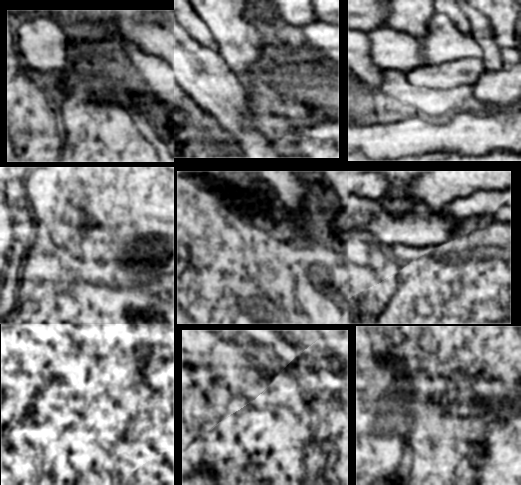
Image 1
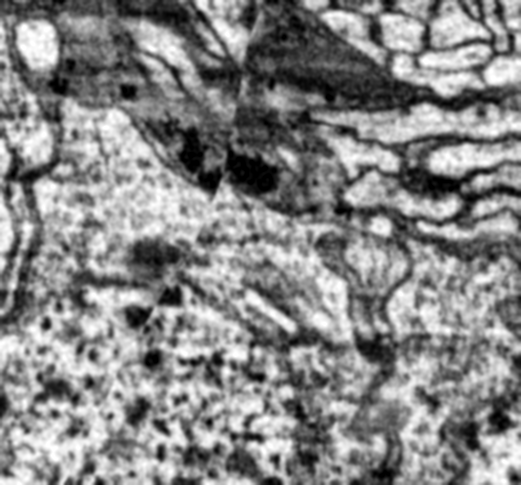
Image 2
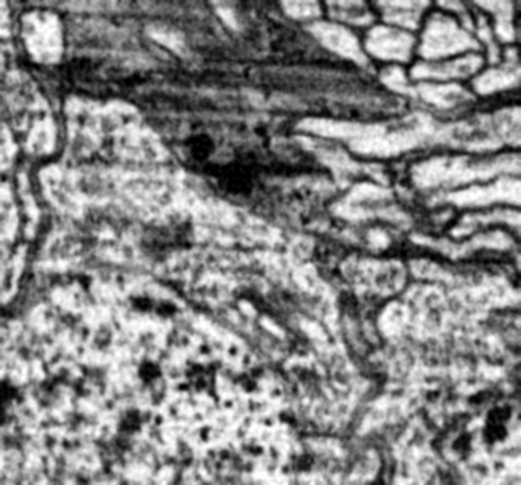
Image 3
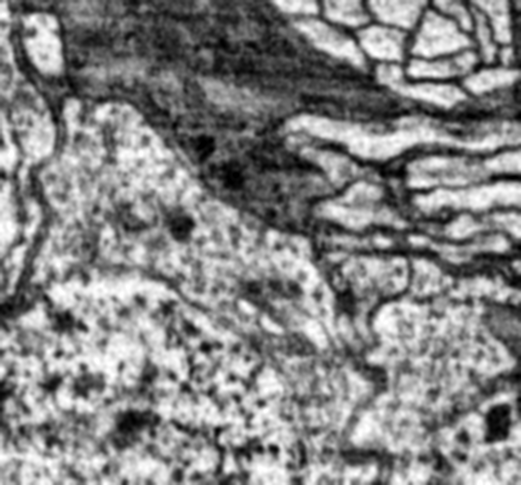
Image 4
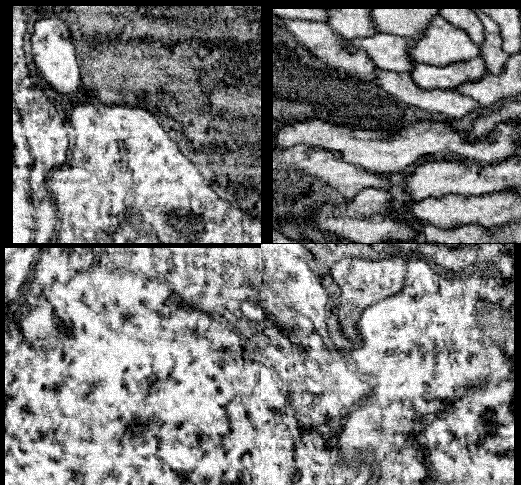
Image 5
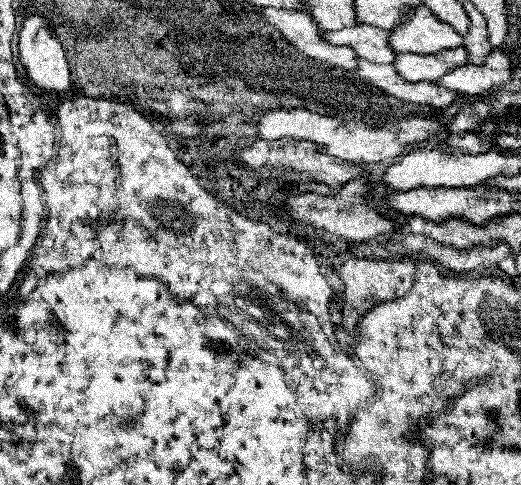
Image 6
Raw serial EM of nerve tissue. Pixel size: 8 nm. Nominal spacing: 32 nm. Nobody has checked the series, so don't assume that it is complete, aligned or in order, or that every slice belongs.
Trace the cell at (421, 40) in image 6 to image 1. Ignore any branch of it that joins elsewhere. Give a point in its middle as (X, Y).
(445, 43)

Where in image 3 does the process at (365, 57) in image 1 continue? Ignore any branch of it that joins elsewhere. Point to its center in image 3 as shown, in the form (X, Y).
(335, 39)

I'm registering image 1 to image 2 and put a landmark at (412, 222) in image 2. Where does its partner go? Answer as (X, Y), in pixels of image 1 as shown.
(390, 248)

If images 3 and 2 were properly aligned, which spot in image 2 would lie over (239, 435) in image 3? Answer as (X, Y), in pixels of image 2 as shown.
(244, 423)

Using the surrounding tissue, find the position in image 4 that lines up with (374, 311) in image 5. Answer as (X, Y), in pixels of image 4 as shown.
(381, 310)

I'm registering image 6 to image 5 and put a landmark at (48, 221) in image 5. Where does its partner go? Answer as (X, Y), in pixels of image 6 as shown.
(36, 216)

